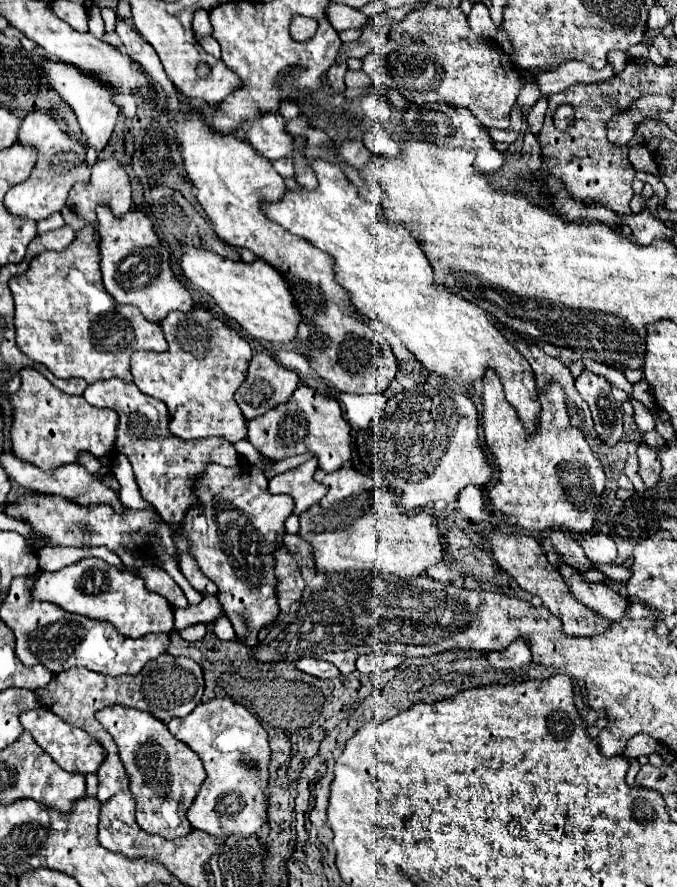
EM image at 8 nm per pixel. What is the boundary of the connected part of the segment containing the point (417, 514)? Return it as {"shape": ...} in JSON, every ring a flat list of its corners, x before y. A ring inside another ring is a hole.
{"shape":[[319,468,315,480,327,486,329,492,299,516,299,536,313,546,319,572,384,571,401,580,409,580,441,562,443,548,435,516,423,510,403,508,395,492,377,486,369,476,353,468,339,468,335,472,323,472]]}

